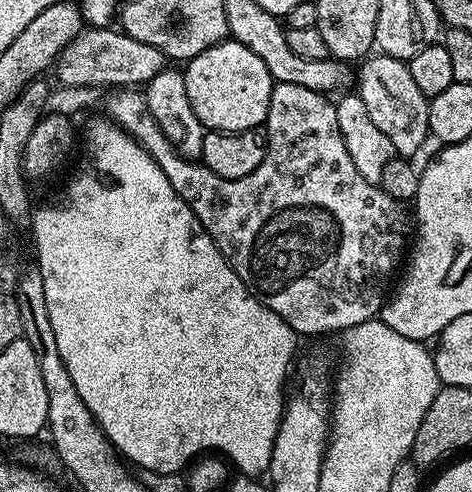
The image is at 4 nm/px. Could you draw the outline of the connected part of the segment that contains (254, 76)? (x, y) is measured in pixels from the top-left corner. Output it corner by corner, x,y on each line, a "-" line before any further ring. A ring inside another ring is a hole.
226,38
221,43
203,50
203,54
196,56
194,60
184,65
185,85
187,86
187,98
191,98
191,110
195,110
195,118
206,130
214,132
247,132
257,130
264,125
269,116
269,103
275,83
273,75
263,66
263,58
239,41

